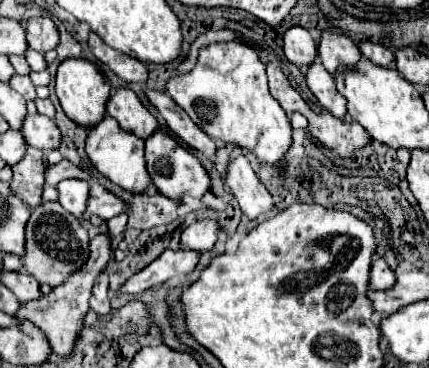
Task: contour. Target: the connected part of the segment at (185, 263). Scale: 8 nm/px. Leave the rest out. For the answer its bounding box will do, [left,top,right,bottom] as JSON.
[118,249,200,295]

